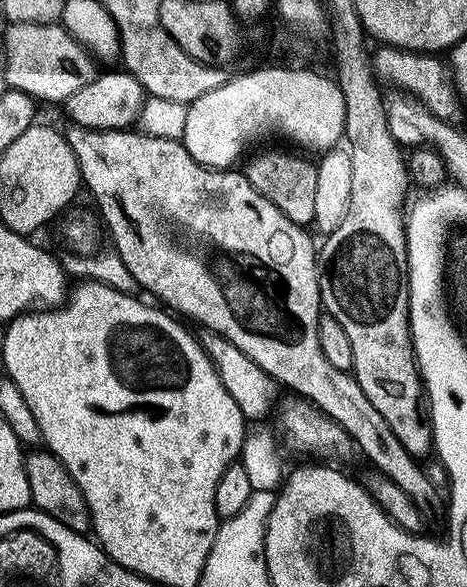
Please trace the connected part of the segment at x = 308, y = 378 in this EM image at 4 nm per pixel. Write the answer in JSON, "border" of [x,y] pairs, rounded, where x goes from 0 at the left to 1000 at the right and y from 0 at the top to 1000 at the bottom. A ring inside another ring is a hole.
{"border":[[[156,210],[146,218],[146,221],[139,220],[137,230],[146,249],[161,259],[163,276],[169,278],[173,312],[182,319],[193,319],[193,327],[201,332],[203,344],[210,346],[210,361],[218,366],[221,378],[236,387],[236,402],[244,407],[242,428],[253,431],[266,453],[274,453],[274,467],[283,467],[283,474],[291,474],[298,492],[310,494],[315,491],[332,504],[332,508],[328,506],[332,513],[349,511],[349,514],[338,514],[353,520],[358,526],[370,528],[383,540],[400,538],[400,542],[390,542],[400,547],[418,545],[420,550],[433,552],[424,555],[435,560],[471,569],[482,579],[497,583],[497,589],[505,589],[522,605],[540,610],[540,617],[548,617],[548,624],[557,624],[557,630],[572,634],[606,663],[623,661],[630,666],[623,670],[632,676],[662,683],[692,705],[707,709],[752,743],[764,768],[773,773],[777,770],[801,789],[794,792],[807,802],[829,811],[839,821],[848,821],[848,828],[857,828],[857,835],[865,835],[865,842],[874,848],[882,848],[891,869],[906,882],[914,888],[938,884],[944,888],[951,879],[949,840],[946,845],[938,840],[938,831],[921,819],[919,807],[895,792],[901,789],[889,779],[878,777],[874,767],[865,767],[865,760],[857,760],[857,746],[848,746],[848,739],[839,739],[831,719],[822,719],[820,709],[805,700],[805,692],[797,692],[797,685],[788,685],[779,664],[771,664],[771,658],[760,651],[756,639],[711,624],[711,617],[702,617],[702,610],[694,610],[694,596],[685,596],[681,547],[692,523],[690,503],[681,492],[683,445],[677,441],[677,416],[664,411],[664,402],[655,397],[662,394],[649,383],[625,378],[615,368],[600,365],[600,358],[591,358],[591,351],[582,351],[582,344],[574,344],[574,337],[565,337],[565,330],[550,327],[540,317],[540,310],[531,310],[531,303],[516,291],[441,286],[418,276],[411,262],[403,262],[403,256],[392,249],[388,239],[313,232],[300,221],[201,223],[173,218],[171,213]]]}

